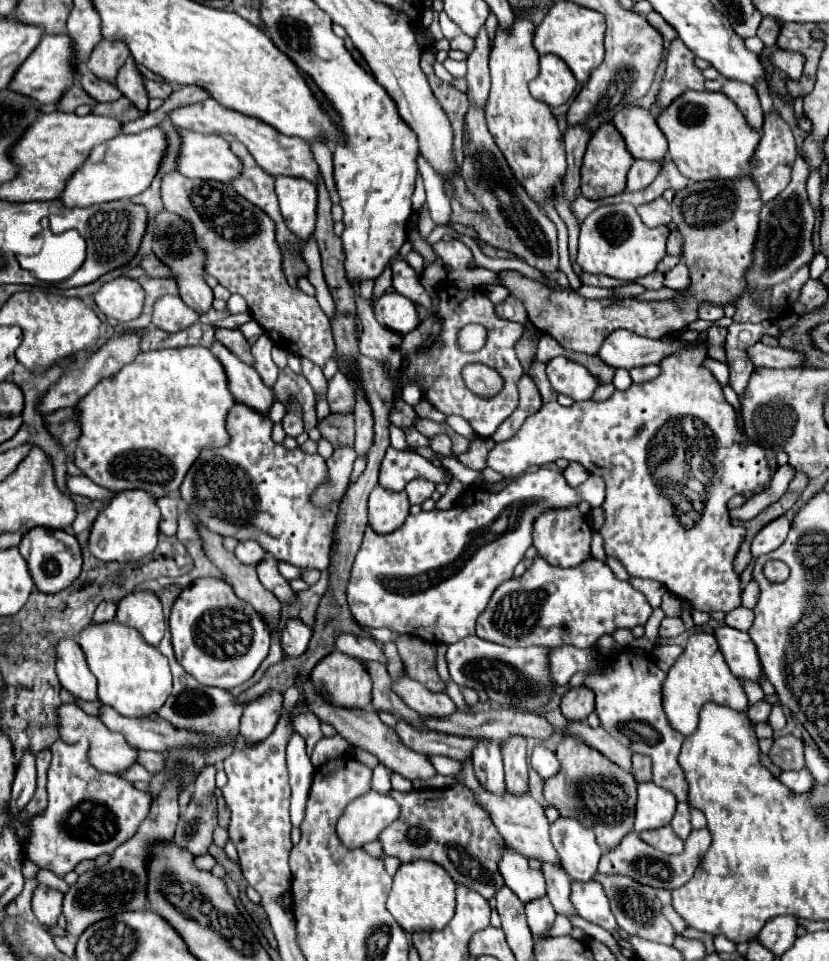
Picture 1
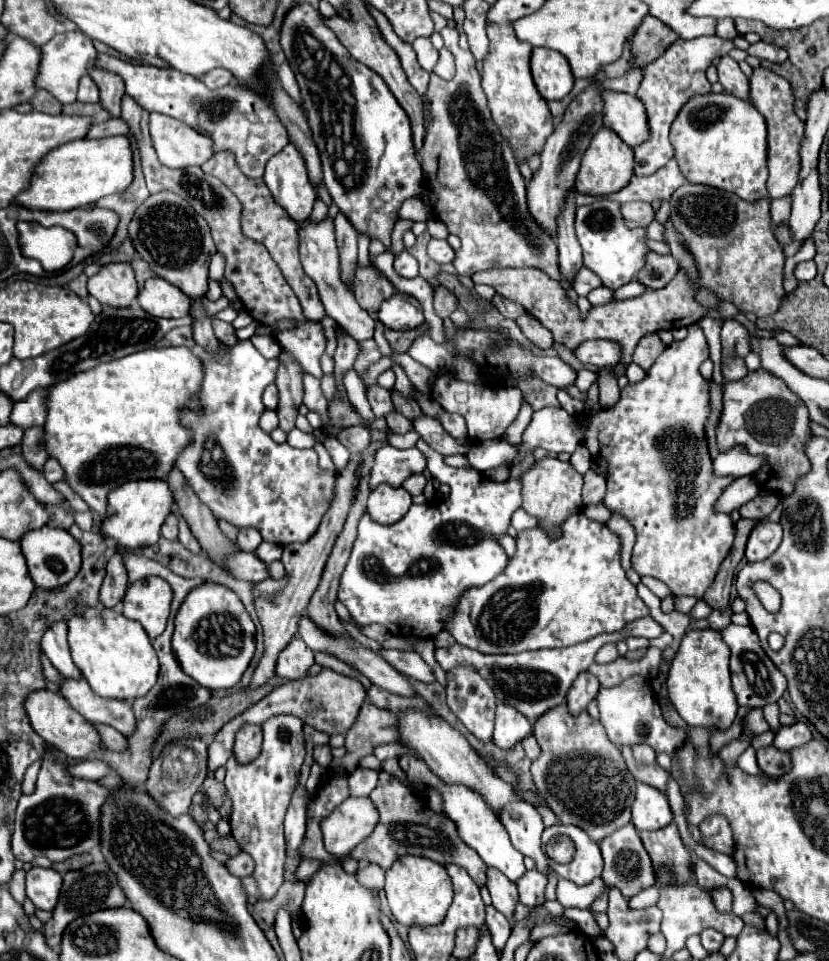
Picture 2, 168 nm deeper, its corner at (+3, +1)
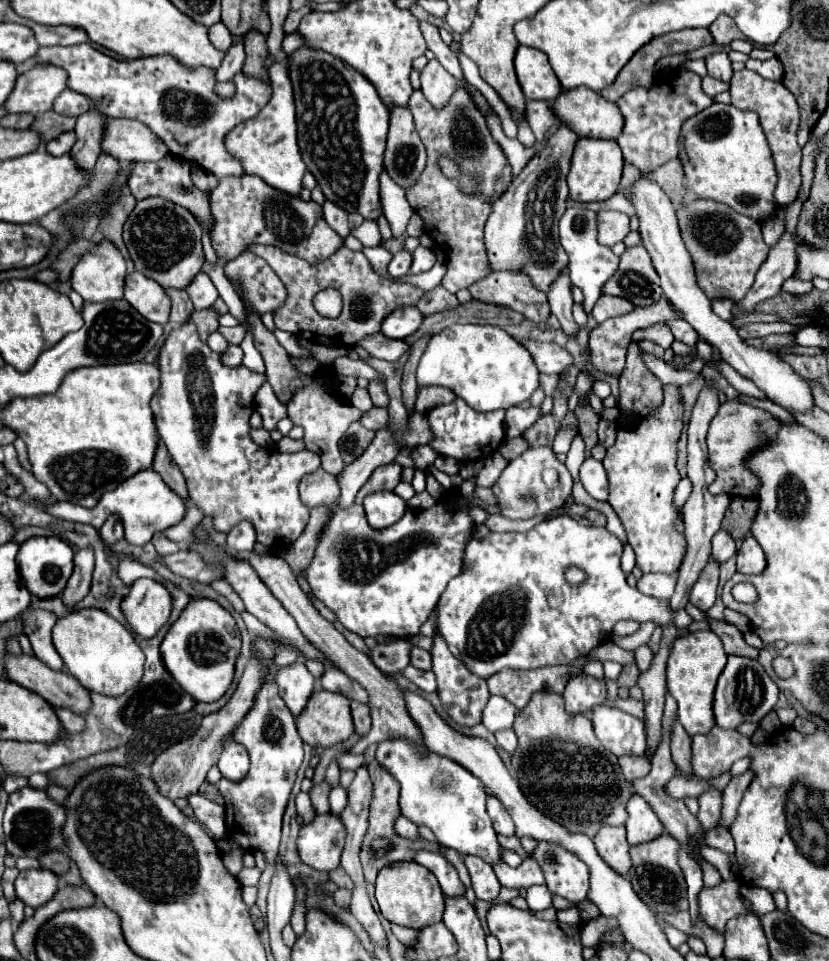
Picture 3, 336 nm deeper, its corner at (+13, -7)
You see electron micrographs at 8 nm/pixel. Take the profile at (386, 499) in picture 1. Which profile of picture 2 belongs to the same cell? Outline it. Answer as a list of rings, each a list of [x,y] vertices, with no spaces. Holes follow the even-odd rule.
[[[380,484],[368,498],[368,514],[378,524],[396,524],[410,506],[412,496],[404,488],[392,488],[390,484]]]

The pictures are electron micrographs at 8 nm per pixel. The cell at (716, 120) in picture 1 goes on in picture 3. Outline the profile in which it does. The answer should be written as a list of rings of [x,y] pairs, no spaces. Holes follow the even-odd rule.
[[[714,102],[710,108],[684,122],[680,138],[688,162],[694,168],[694,176],[686,176],[686,188],[690,192],[698,198],[724,202],[756,222],[764,222],[772,216],[776,210],[774,188],[778,176],[768,140],[754,112],[744,112],[732,104]]]

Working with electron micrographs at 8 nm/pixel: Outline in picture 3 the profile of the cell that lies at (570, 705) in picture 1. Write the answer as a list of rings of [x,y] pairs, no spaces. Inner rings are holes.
[[[578,674],[566,684],[566,690],[562,696],[566,700],[566,712],[570,714],[590,712],[594,706],[604,704],[606,682],[586,676],[586,674]]]

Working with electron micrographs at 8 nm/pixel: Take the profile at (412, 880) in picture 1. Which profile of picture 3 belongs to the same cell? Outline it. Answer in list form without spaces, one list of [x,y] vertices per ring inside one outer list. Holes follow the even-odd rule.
[[[400,862],[392,868],[382,868],[376,878],[376,900],[386,920],[414,930],[420,930],[426,924],[440,922],[444,912],[444,894],[436,876],[432,876],[428,868],[416,862]]]

